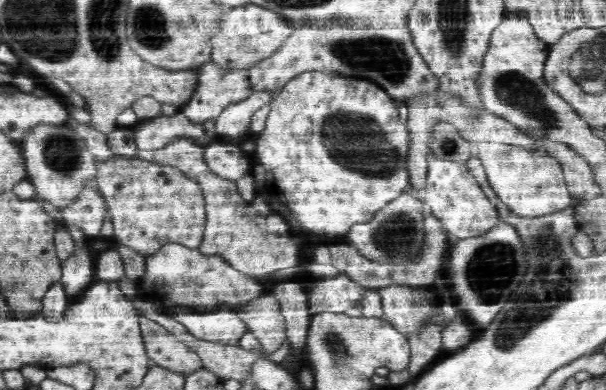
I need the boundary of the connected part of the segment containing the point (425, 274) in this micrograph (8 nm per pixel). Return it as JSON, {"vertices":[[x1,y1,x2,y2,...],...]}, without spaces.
{"vertices":[[431,214,426,216,423,224,423,246,418,258,407,262,406,265,395,265,393,262,373,261,365,257,360,250,353,245,344,242,344,244,332,244,330,253,331,262,339,270,341,275,347,275,356,285,366,289,382,289,393,285,407,287,434,287,437,276,441,274,445,264,446,252,448,252,449,242,446,242,447,234,439,223,438,218]]}

